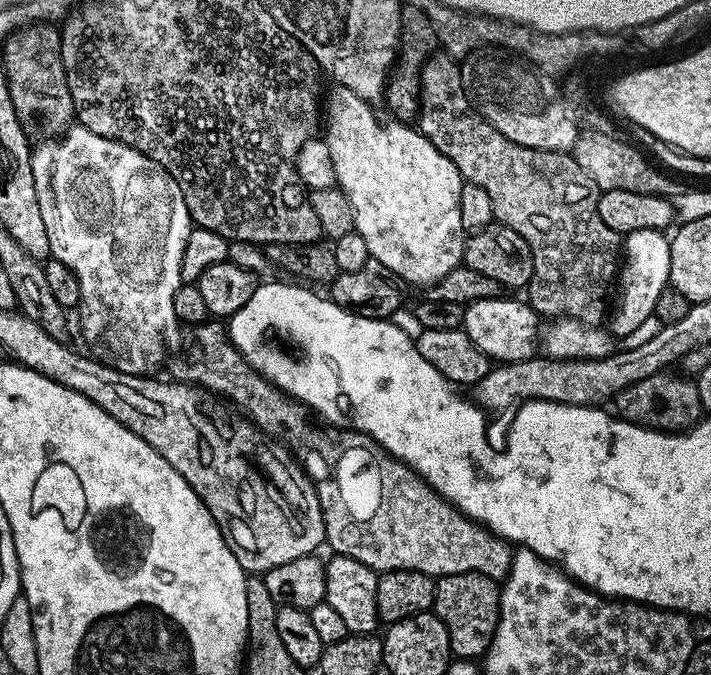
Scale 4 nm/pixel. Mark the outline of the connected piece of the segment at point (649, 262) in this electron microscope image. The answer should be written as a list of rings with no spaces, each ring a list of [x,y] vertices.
[[[661,229],[634,230],[622,240],[622,263],[618,268],[618,288],[620,297],[616,300],[616,309],[611,309],[613,337],[628,336],[636,332],[649,319],[653,319],[658,297],[669,287],[670,281],[670,240]]]

